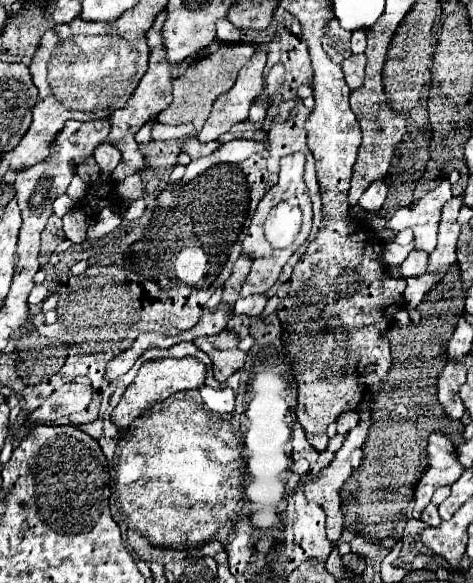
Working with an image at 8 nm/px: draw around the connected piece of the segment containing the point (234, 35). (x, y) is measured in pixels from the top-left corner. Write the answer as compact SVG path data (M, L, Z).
M228 19L218 21L216 29L218 29L218 41L222 41L222 43L226 44L240 43L242 29L235 27Z

